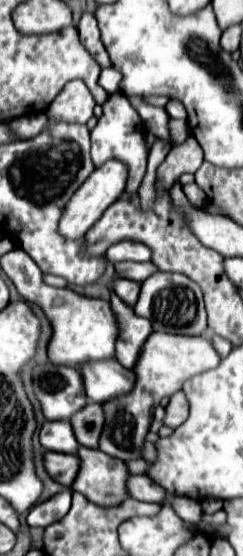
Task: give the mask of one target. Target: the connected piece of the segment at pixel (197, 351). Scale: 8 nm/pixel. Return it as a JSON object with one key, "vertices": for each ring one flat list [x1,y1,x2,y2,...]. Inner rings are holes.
{"vertices":[[151,333,151,337,145,341,139,363,133,369,137,375,135,389,125,397,111,399,109,403,103,405,105,429,103,429,103,435,99,441,99,449,121,461,143,459,145,435,149,433,155,407,161,403,161,399,171,397,173,393,181,391,181,387,187,379,191,379,197,373,215,369,219,363,221,363,219,353,213,349,211,341,205,337]]}

